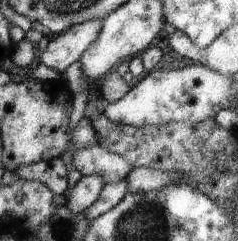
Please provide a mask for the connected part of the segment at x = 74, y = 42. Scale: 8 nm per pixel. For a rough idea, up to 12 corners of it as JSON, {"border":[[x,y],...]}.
{"border":[[105,19],[51,37],[40,64],[61,75],[99,37]]}

